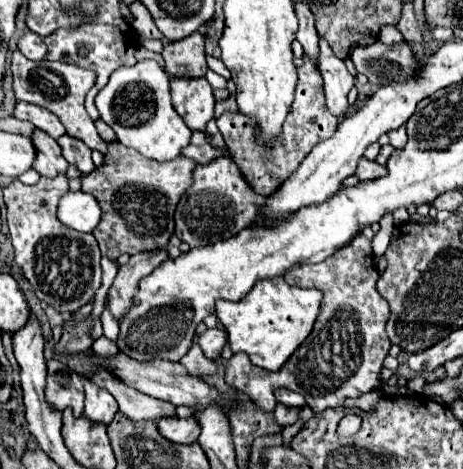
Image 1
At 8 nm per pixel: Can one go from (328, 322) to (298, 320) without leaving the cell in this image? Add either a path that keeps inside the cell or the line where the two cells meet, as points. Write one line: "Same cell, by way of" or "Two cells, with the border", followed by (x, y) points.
Two cells, with the border (298, 348), (312, 333), (315, 321), (321, 314), (323, 295)

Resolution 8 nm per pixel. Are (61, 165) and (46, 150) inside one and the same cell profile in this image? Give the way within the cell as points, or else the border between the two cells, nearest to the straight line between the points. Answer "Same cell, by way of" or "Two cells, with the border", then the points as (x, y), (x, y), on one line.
Same cell, by way of (52, 160)

